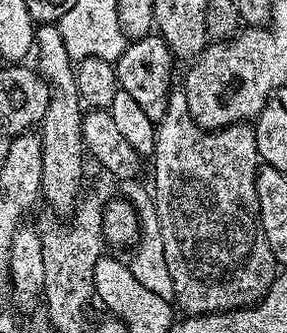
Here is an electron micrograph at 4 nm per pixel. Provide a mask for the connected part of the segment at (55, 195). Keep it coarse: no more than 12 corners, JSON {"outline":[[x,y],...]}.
{"outline":[[57,24],[34,34],[50,100],[40,113],[41,200],[80,200],[82,118],[76,65]]}

